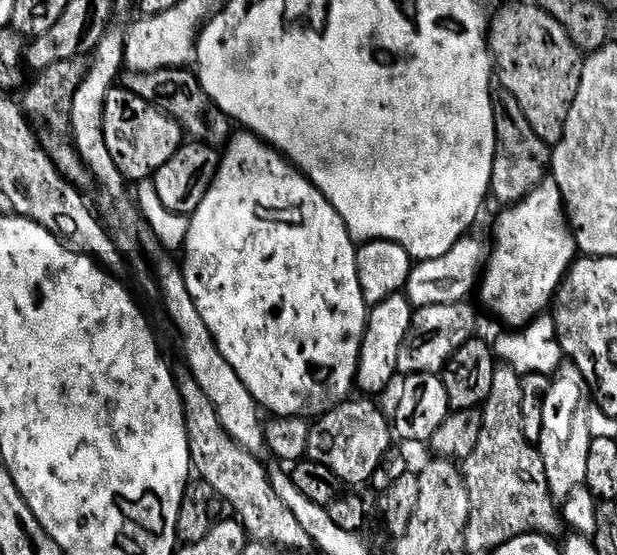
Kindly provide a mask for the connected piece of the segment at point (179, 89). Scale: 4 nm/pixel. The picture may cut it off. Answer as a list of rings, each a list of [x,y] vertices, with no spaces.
[[[189,68],[161,69],[152,72],[123,72],[120,78],[121,88],[129,93],[136,94],[146,101],[155,102],[158,108],[169,113],[171,117],[177,119],[183,128],[194,137],[195,140],[204,141],[215,147],[223,146],[230,139],[233,132],[233,124],[230,117],[224,115],[215,106],[214,101],[199,83],[197,74]]]

